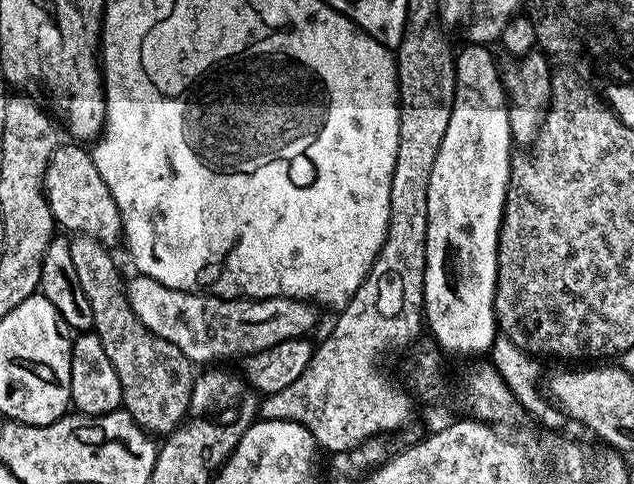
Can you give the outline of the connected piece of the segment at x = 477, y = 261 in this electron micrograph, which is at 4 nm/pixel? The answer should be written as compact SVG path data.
M468 44L465 50L455 55L456 60L456 95L454 96L454 108L450 112L450 124L446 128L446 136L442 136L442 148L438 148L438 160L434 160L434 168L430 172L430 192L426 200L426 208L428 209L428 227L426 228L426 264L424 265L424 313L423 321L432 329L432 334L436 337L435 345L441 351L449 350L452 354L480 354L476 356L484 356L492 349L492 342L498 335L498 327L496 324L496 273L498 272L498 240L500 239L500 225L502 224L502 216L504 215L504 201L506 200L506 192L508 191L508 177L510 176L510 168L512 167L512 156L514 153L514 143L512 133L510 132L510 116L508 115L508 98L504 95L504 79L502 77L501 67L496 66L496 58L491 54L489 47L484 44Z

